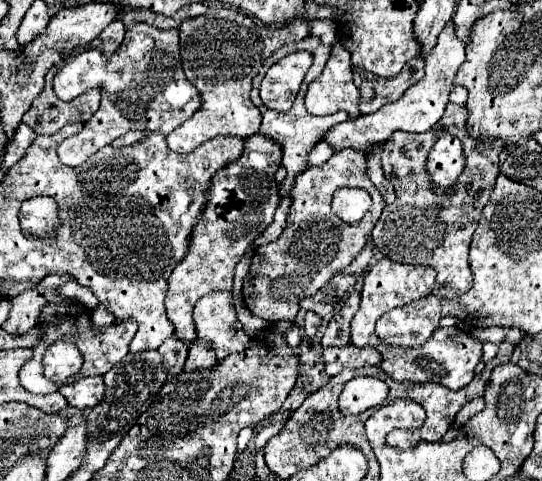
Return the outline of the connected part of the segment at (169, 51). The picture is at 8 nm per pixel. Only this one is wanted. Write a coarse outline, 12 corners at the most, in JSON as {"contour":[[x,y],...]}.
{"contour":[[145,23],[111,57],[55,75],[95,85],[95,117],[57,149],[79,167],[131,129],[169,135],[201,107],[179,33]]}

